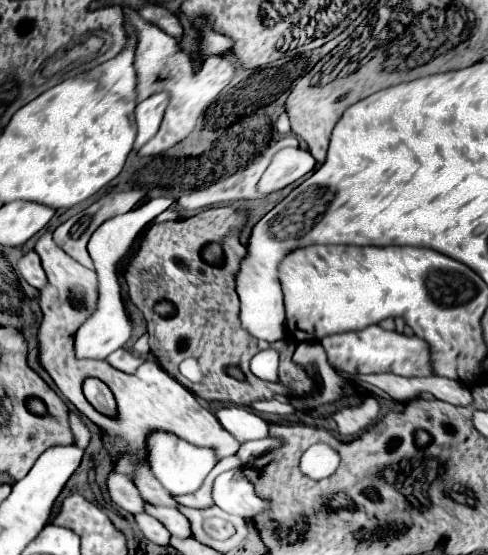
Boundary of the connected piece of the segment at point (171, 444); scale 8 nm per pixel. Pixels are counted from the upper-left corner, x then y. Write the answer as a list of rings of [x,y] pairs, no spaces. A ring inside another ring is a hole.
[[[153,433],[147,437],[147,447],[149,447],[149,463],[151,469],[155,471],[155,477],[161,481],[161,485],[171,491],[171,495],[189,495],[195,493],[205,477],[211,473],[211,469],[219,463],[215,449],[199,449],[193,447],[191,443],[177,439],[175,435],[169,433]]]

